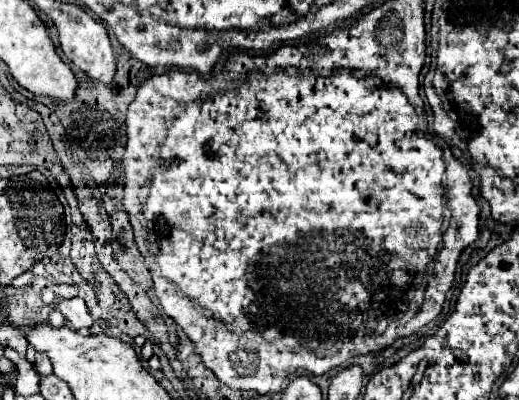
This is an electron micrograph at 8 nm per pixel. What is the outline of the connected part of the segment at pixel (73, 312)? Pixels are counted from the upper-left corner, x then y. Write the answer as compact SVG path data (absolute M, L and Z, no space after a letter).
M73 297L73 299L67 299L67 301L61 301L57 305L57 309L63 313L63 317L71 323L71 327L75 331L83 331L83 329L89 329L93 327L95 319L89 315L87 311L87 305L81 297Z

